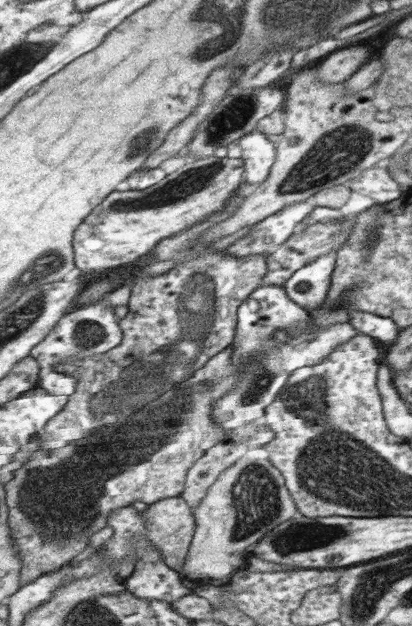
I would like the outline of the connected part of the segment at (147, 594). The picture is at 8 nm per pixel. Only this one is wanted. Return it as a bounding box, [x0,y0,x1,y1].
[105,508,191,604]

